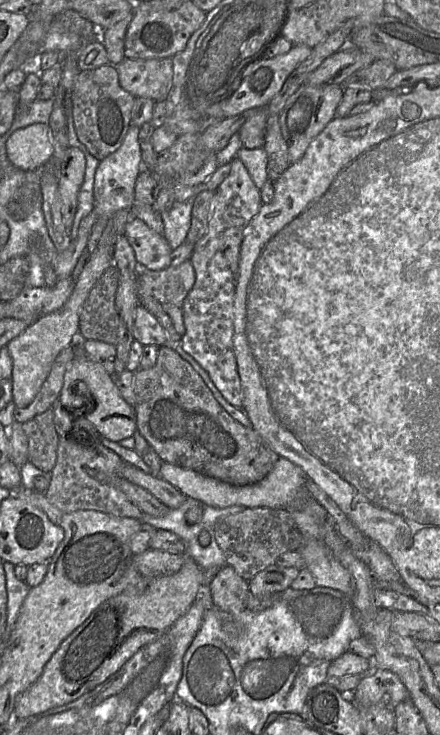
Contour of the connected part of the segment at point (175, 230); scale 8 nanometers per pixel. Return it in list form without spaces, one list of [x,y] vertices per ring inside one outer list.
[[[194,199],[175,202],[171,208],[162,212],[164,237],[173,249],[182,245],[186,240],[191,226],[193,205]]]

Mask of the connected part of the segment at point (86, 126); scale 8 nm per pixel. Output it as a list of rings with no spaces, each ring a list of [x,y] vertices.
[[[109,63],[95,69],[81,70],[75,81],[71,99],[73,121],[78,139],[91,155],[102,161],[122,145],[131,126],[131,112],[136,98],[122,88],[117,66]]]

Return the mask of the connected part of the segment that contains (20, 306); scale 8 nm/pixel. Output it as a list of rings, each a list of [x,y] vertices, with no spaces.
[[[72,277],[58,280],[57,284],[53,288],[34,288],[24,287],[21,293],[9,302],[10,305],[10,318],[21,319],[28,322],[34,322],[38,318],[59,310],[70,298],[76,282]]]

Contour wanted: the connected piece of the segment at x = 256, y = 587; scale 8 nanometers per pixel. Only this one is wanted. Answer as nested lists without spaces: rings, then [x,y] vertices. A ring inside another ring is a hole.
[[[268,566],[248,581],[249,591],[255,597],[265,597],[285,591],[295,580],[300,568]]]

